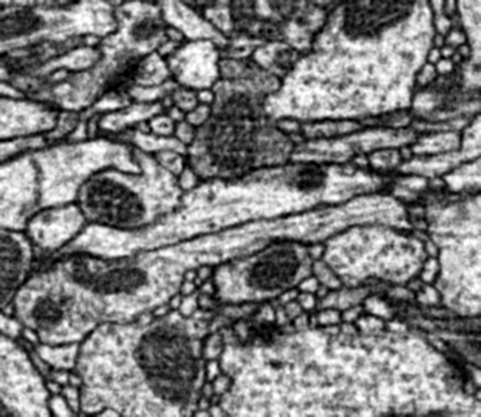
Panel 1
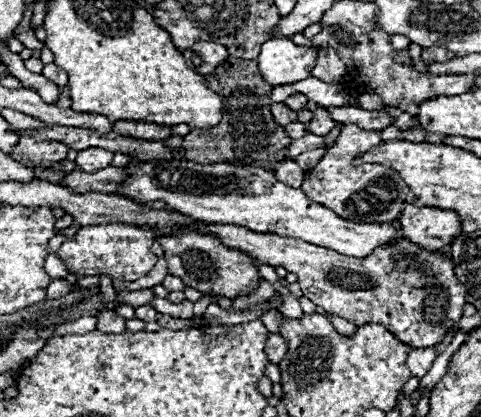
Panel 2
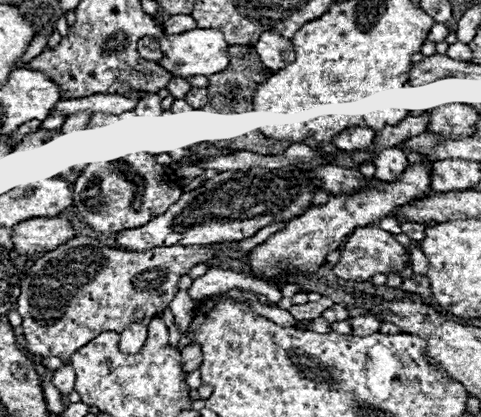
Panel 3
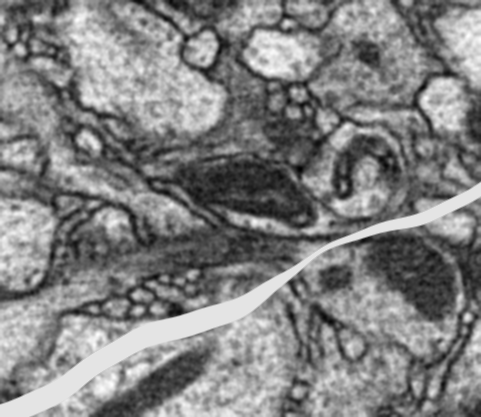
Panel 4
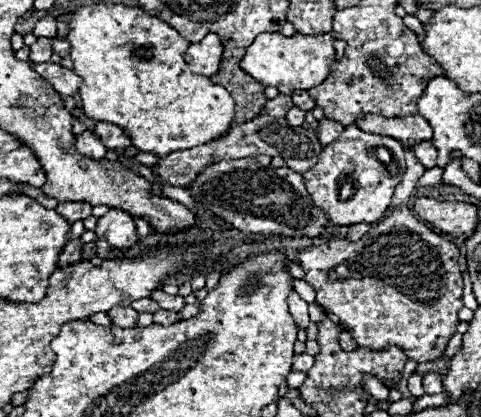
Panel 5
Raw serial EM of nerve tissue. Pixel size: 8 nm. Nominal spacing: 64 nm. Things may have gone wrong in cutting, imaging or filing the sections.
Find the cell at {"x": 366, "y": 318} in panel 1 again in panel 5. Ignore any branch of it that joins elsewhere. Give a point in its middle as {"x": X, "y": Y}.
{"x": 123, "y": 318}

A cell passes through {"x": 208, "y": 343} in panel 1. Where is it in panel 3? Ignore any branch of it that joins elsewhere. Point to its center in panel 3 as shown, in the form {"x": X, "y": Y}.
{"x": 188, "y": 357}

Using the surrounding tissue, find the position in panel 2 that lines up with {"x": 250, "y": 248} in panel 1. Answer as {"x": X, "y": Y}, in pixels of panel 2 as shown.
{"x": 230, "y": 248}

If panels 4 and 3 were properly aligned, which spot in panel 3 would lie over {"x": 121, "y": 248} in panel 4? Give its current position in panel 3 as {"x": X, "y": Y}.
{"x": 357, "y": 269}

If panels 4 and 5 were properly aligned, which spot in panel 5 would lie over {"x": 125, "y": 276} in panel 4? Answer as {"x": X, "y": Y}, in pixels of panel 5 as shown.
{"x": 129, "y": 287}

